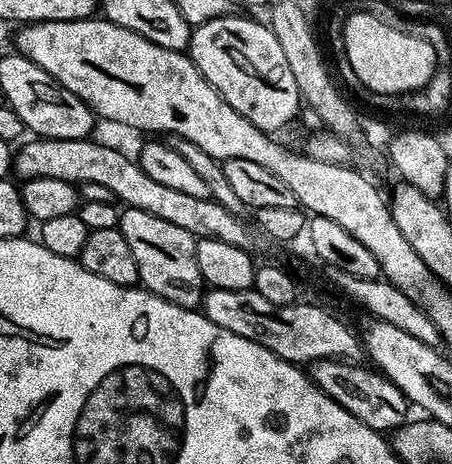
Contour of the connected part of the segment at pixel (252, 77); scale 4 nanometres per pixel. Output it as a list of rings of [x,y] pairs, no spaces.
[[[216,18],[207,24],[196,27],[192,31],[188,55],[193,59],[194,64],[199,68],[199,72],[251,124],[255,124],[266,132],[278,132],[289,121],[296,119],[299,107],[302,105],[301,93],[295,84],[295,76],[291,76],[291,64],[287,64],[287,56],[283,56],[283,47],[279,45],[279,40],[275,32],[269,29],[264,21],[256,22],[253,18]]]

